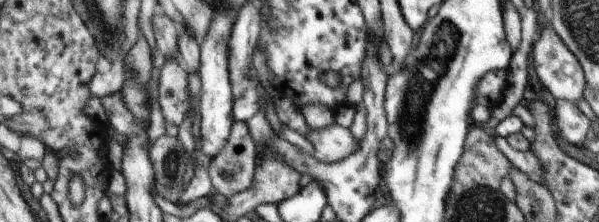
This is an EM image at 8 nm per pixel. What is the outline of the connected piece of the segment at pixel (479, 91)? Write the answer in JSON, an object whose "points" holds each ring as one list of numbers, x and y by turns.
{"points":[[498,70,488,72,475,87,475,104,493,109,504,100,509,86,510,71]]}

